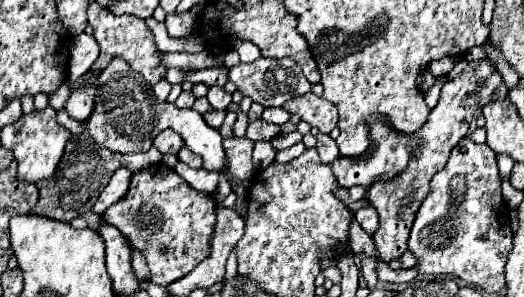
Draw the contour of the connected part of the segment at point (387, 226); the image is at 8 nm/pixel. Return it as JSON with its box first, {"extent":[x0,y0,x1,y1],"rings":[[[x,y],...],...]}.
{"extent":[368,59,508,263],"rings":[[[488,59],[470,61],[456,79],[452,79],[450,83],[442,87],[440,101],[430,111],[428,125],[424,125],[420,133],[412,135],[412,137],[420,137],[424,145],[420,145],[420,149],[416,151],[416,157],[412,157],[408,169],[400,177],[396,177],[396,181],[388,181],[388,183],[378,181],[376,185],[372,185],[372,189],[368,189],[368,199],[372,201],[372,205],[376,207],[380,215],[380,227],[372,237],[376,243],[376,257],[380,261],[390,263],[404,255],[404,251],[408,249],[408,237],[410,237],[416,211],[430,191],[428,187],[430,179],[444,169],[450,157],[450,151],[468,133],[470,121],[476,115],[476,111],[480,111],[490,101],[504,101],[506,97],[508,97],[508,87],[504,85],[502,75],[496,71],[496,67]]]}

